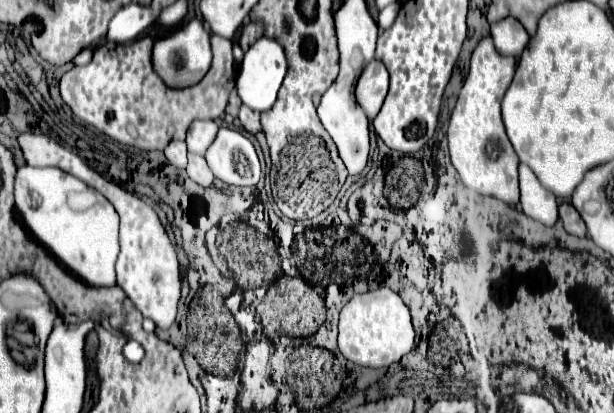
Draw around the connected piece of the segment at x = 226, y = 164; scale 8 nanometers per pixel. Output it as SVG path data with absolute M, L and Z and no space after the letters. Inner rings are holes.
M222 127L204 157L214 177L228 185L256 185L260 179L256 149L252 141L236 129Z

